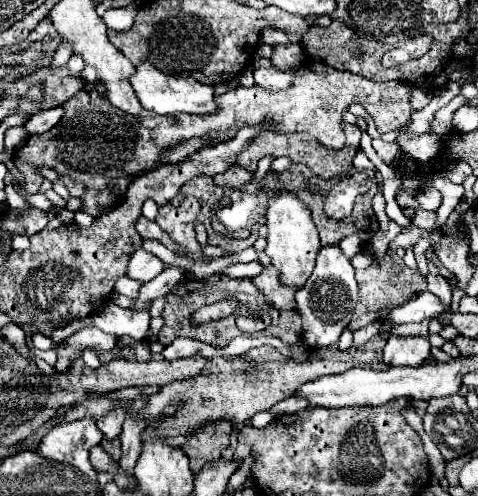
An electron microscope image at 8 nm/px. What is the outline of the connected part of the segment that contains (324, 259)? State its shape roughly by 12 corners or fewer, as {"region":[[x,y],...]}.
{"region":[[339,244],[295,294],[309,346],[337,344],[359,302]]}

